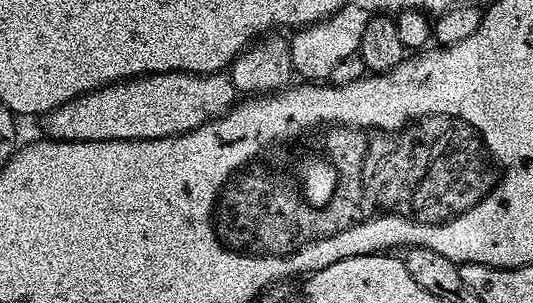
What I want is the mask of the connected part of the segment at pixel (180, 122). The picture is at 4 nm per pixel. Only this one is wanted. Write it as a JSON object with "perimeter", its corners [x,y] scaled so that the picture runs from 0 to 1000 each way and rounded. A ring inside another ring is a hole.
{"perimeter":[[[336,231],[321,244],[278,244],[265,257],[246,257],[233,271],[218,271],[212,284],[195,284],[188,297],[174,297],[171,310],[152,310],[148,323],[139,323],[133,337],[124,337],[109,350],[103,363],[77,380],[79,429],[88,459],[114,462],[120,469],[186,469],[188,462],[240,462],[242,455],[321,455],[332,442],[351,442],[355,429],[366,429],[396,403],[400,389],[413,389],[426,363],[433,360],[443,337],[443,300],[430,241],[411,238],[405,244],[340,244]]]}

